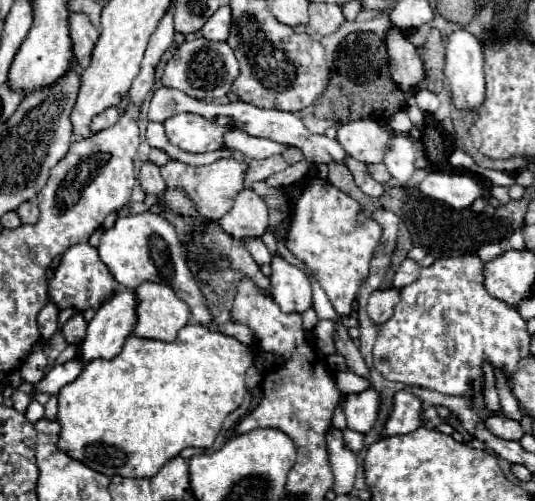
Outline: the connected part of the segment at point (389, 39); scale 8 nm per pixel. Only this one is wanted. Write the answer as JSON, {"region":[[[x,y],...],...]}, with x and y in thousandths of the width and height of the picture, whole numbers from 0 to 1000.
{"region":[[[742,52],[723,56],[720,64],[720,88],[727,104],[727,140],[735,160],[753,184],[768,184],[776,172],[791,164],[791,124],[783,116],[779,96],[761,80],[753,60],[742,60]]]}

